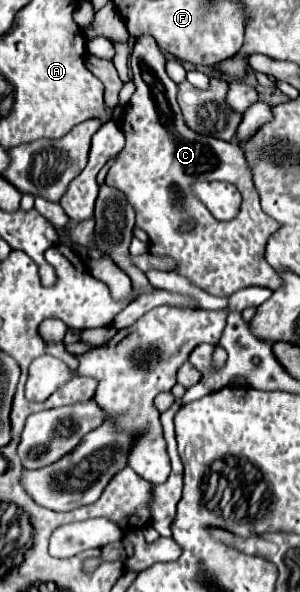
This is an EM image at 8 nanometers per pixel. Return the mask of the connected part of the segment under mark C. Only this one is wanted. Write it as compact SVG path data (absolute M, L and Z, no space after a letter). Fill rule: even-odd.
M142 36L136 40L130 56L136 92L126 106L124 122L120 120L126 146L110 168L106 184L124 192L136 208L136 226L148 232L150 252L172 256L178 262L176 272L190 278L202 290L214 296L230 296L246 286L276 290L280 278L266 262L264 246L278 228L278 222L260 206L246 156L238 144L232 146L186 126L176 102L176 84L166 74L164 64L164 54L154 38ZM194 180L224 180L238 186L242 194L238 216L230 222L218 222L212 214L206 214L206 208L188 188ZM186 218L192 218L196 228L190 234L180 234L178 226Z

